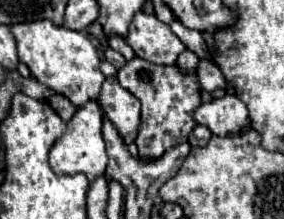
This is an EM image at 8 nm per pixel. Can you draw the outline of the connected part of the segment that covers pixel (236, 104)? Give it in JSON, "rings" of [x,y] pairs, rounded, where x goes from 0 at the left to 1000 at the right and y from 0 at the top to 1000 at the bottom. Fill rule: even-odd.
{"rings":[[[796,425],[739,470],[711,470],[683,507],[683,553],[732,580],[754,616],[824,616],[873,580],[873,498],[831,434]]]}

